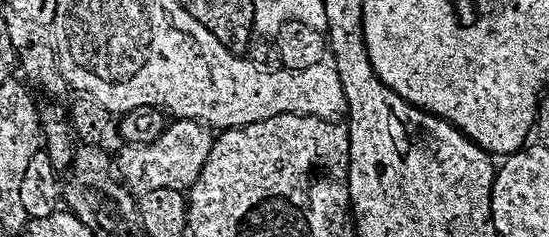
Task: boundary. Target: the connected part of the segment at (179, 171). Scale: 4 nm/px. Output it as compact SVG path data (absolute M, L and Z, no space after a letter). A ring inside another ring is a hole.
M187 117L171 120L154 141L131 141L117 150L117 176L134 195L157 191L159 187L188 191L196 183L200 171L204 171L204 163L208 163L214 138L211 126L201 121L193 121Z

